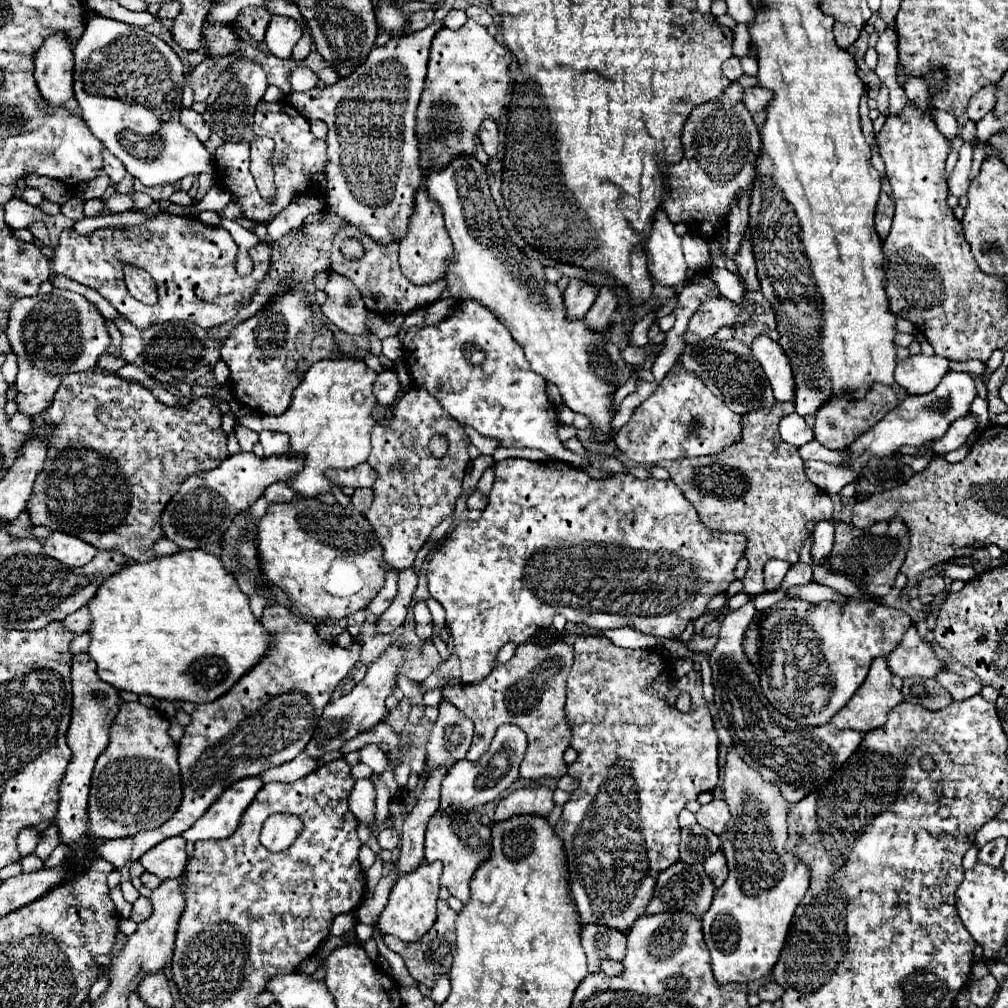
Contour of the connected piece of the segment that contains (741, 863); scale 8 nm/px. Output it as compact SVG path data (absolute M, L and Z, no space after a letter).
M734 748L728 750L722 788L732 814L720 836L730 874L716 890L712 906L702 918L702 932L712 956L714 978L728 984L758 980L772 972L784 946L792 914L808 890L810 874L808 866L792 858L784 846L788 840L788 802Z

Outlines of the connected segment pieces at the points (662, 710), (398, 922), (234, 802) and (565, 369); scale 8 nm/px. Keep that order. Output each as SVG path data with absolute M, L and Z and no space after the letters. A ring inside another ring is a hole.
M578 636L574 642L574 664L568 676L568 686L566 686L566 722L570 728L570 746L578 752L578 758L572 766L568 766L568 774L578 780L578 790L570 794L570 800L564 804L562 818L554 826L556 836L564 842L564 854L566 854L566 866L568 866L568 884L572 890L574 904L578 908L578 914L584 924L604 924L612 926L616 930L628 930L632 922L644 914L644 906L648 904L648 898L652 896L656 876L672 866L678 860L678 842L680 842L680 824L678 824L678 814L684 810L684 806L692 800L698 800L702 792L712 792L718 784L720 778L720 766L718 766L718 736L714 730L714 722L710 716L710 708L702 696L702 678L700 672L690 672L682 678L676 678L672 672L668 672L670 666L662 658L662 654L654 648L638 648L638 650L624 650L616 646L612 640L606 636ZM678 688L678 692L688 692L692 696L692 706L690 712L680 712L676 706L666 702L668 690Z
M420 864L416 870L404 874L398 878L398 882L390 890L390 900L384 912L378 918L378 928L386 934L392 934L404 942L418 942L434 924L436 920L436 902L438 902L438 890L440 890L440 874L442 864Z
M260 776L244 778L232 784L224 794L206 810L206 814L196 820L192 828L188 828L182 838L190 842L200 840L226 840L238 828L238 822L244 810L250 806L258 790L262 788Z
M460 154L442 168L430 166L430 170L426 170L424 184L426 184L428 198L440 204L444 212L444 220L446 220L446 230L454 242L454 256L446 272L446 290L450 292L450 296L458 302L474 300L486 306L508 328L512 338L516 338L516 342L524 348L526 360L530 362L532 370L560 388L560 394L568 408L572 408L574 412L586 414L590 418L592 426L598 430L596 434L598 440L610 438L608 424L612 420L612 414L610 414L612 394L616 392L620 384L626 384L630 378L628 364L624 360L620 362L618 348L612 342L608 342L610 334L592 334L584 326L584 318L576 322L568 322L564 318L562 292L556 288L556 284L548 284L544 280L542 264L536 260L528 260L522 252L518 252L514 242L508 240L500 224L498 208L490 196L490 188L486 182L486 168L476 156Z

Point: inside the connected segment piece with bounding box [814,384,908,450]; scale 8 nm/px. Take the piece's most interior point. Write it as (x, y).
(840, 421)

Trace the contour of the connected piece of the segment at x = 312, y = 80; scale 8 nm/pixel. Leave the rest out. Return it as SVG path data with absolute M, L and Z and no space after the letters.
M298 66L296 70L290 72L288 82L290 82L292 90L310 90L316 86L318 76L308 66Z

